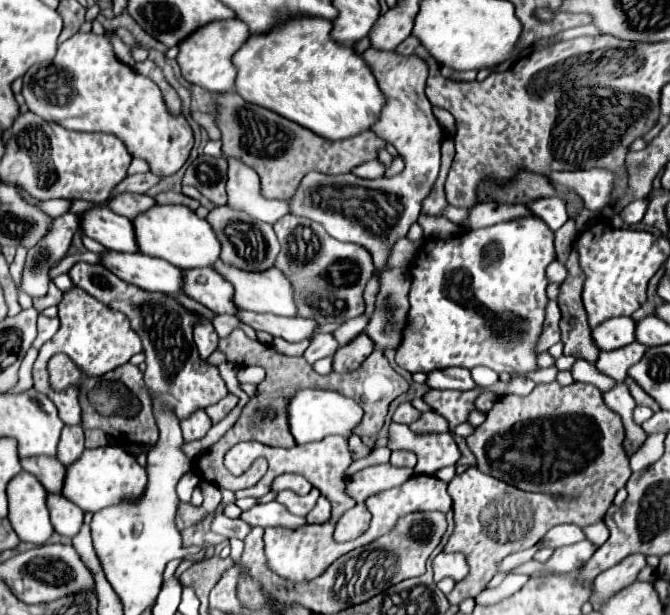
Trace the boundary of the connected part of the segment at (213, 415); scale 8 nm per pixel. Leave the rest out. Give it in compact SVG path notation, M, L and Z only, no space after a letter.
M228 394L226 398L222 398L220 402L216 402L216 404L212 404L212 406L208 406L206 408L206 414L210 416L210 420L212 420L212 424L218 424L234 406L238 404L238 396L234 396L234 394Z

